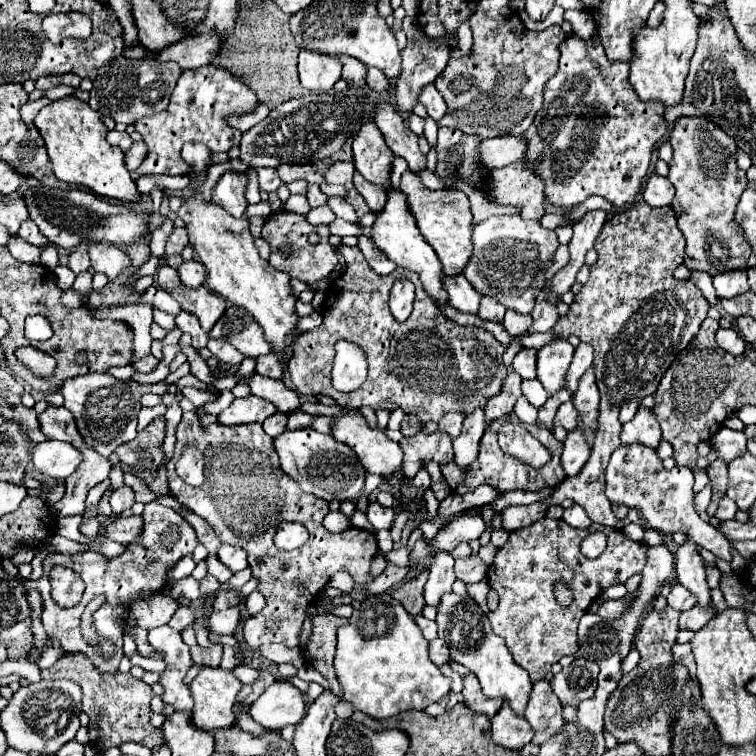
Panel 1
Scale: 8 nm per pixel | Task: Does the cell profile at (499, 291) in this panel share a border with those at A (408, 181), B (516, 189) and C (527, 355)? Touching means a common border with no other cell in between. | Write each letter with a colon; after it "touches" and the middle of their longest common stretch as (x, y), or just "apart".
A: touches (471, 253)
B: touches (528, 218)
C: apart

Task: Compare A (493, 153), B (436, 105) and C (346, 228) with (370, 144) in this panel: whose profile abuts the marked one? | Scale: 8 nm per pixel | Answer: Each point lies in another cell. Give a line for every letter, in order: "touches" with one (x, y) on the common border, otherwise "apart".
A: apart
B: apart
C: apart

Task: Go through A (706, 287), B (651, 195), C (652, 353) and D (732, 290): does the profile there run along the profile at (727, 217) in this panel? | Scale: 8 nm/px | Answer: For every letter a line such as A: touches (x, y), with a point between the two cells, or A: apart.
A: touches (703, 271)
B: touches (673, 188)
C: touches (679, 230)
D: touches (729, 270)

